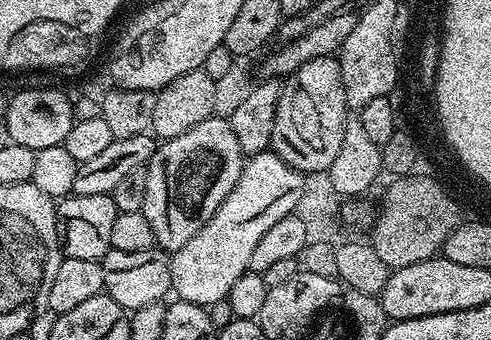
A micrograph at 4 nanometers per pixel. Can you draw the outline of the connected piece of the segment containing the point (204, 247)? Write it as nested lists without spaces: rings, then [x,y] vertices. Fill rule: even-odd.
[[[273,152],[259,153],[255,157],[246,158],[241,175],[229,191],[227,198],[213,211],[209,223],[185,243],[175,253],[170,254],[171,259],[171,288],[174,296],[181,301],[197,303],[204,307],[210,307],[218,301],[226,301],[230,295],[230,288],[243,273],[249,270],[249,255],[253,255],[253,247],[257,247],[261,235],[269,231],[269,227],[274,227],[285,215],[296,212],[299,208],[299,200],[303,194],[305,184],[304,174],[297,172],[293,167],[289,167],[281,158]]]

